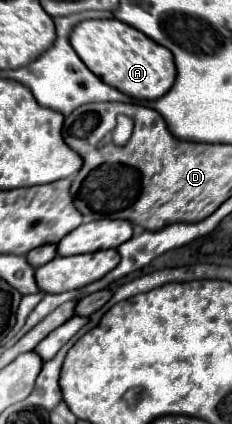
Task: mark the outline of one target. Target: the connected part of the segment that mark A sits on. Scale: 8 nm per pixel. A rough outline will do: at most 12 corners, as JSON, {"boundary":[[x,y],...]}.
{"boundary":[[117,18],[81,22],[71,46],[135,100],[177,76],[165,46]]}

